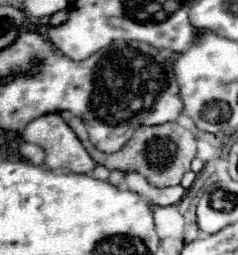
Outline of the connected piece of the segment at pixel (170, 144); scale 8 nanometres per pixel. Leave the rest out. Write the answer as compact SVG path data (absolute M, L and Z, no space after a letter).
M62 111L60 113L62 119L68 123L68 127L76 133L76 137L80 139L80 143L86 147L86 151L90 153L90 157L98 163L98 165L104 165L106 169L114 171L122 171L122 173L128 173L128 171L136 171L136 173L142 173L146 177L146 181L150 181L150 185L154 187L172 187L172 185L178 185L182 175L186 171L190 171L190 163L196 155L196 139L194 135L180 127L178 123L166 123L166 125L156 125L156 127L138 127L132 135L132 139L116 153L102 153L98 151L90 141L88 141L88 135L86 135L86 125L82 123L80 117L74 117L70 111Z

